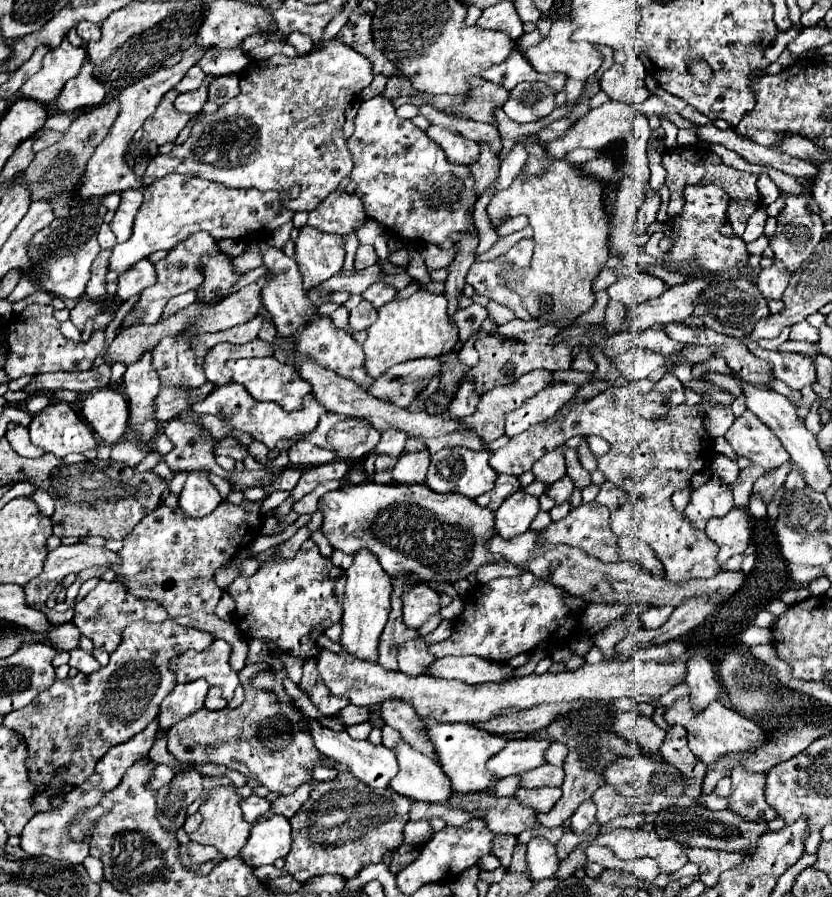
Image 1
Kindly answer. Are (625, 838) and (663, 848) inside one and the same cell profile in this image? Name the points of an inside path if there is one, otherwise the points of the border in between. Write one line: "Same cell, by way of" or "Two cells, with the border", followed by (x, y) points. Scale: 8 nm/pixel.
Same cell, by way of (644, 840)

